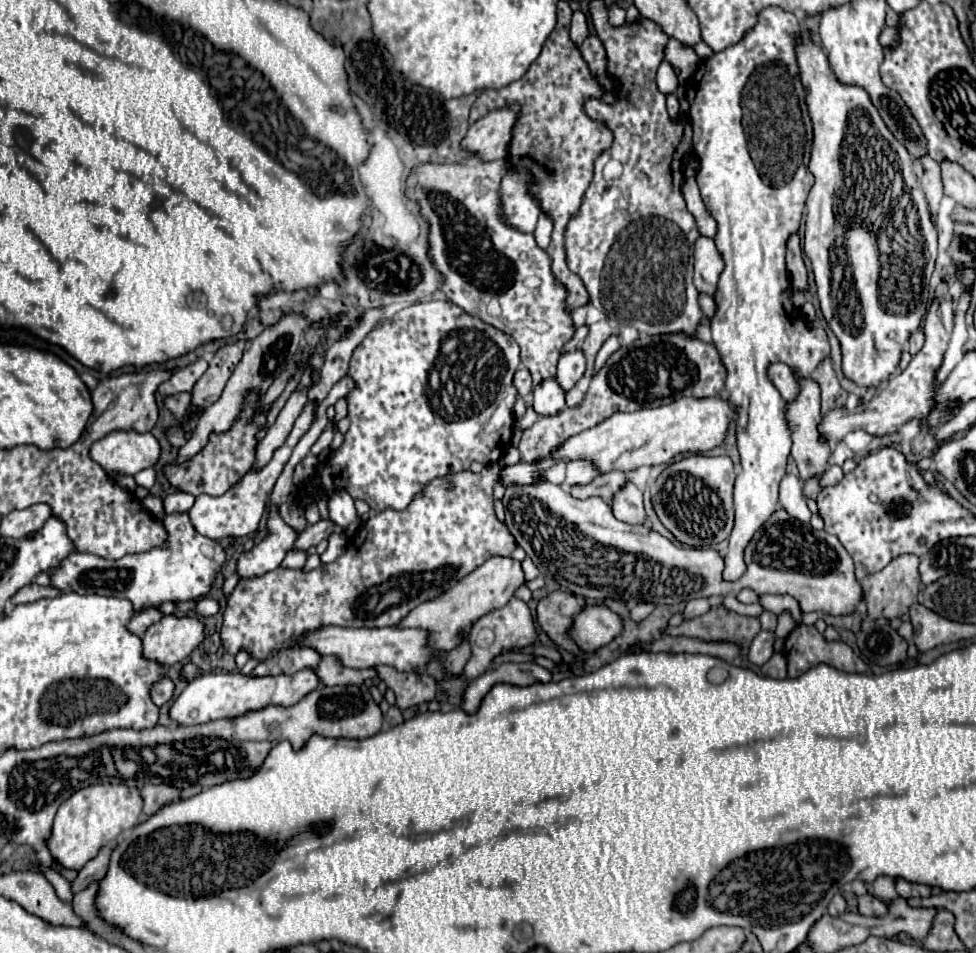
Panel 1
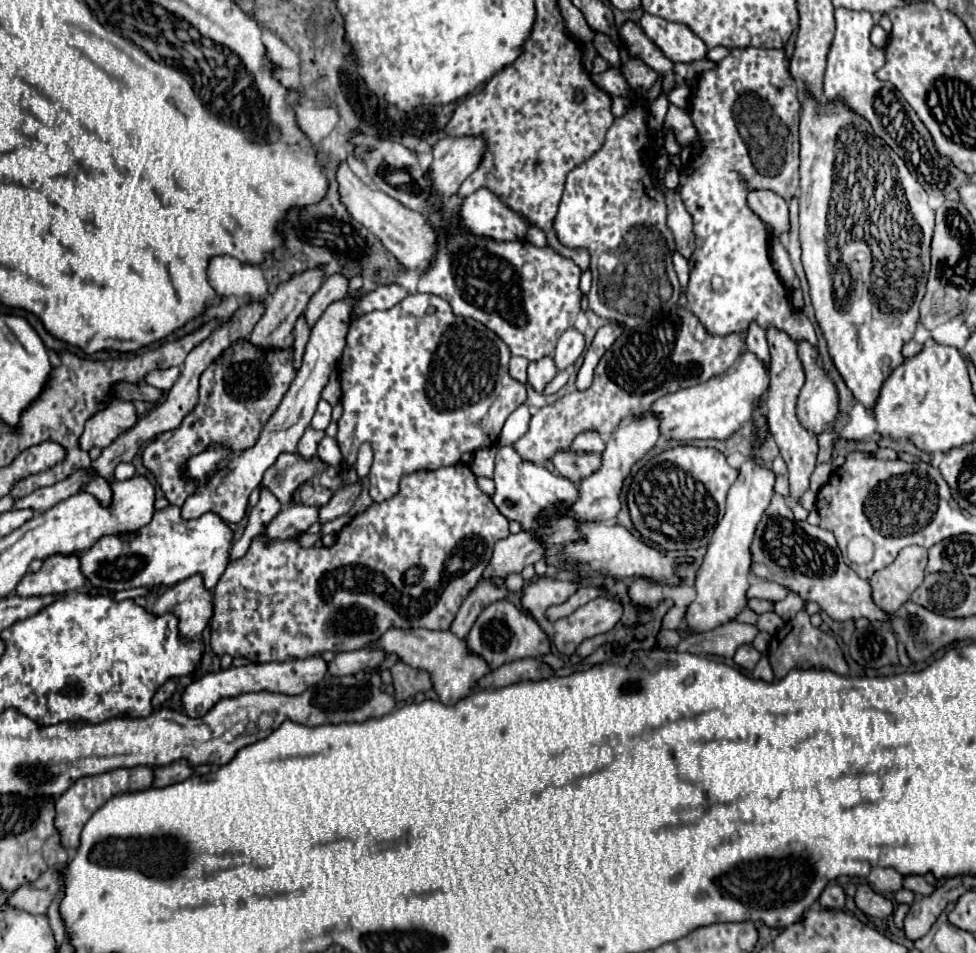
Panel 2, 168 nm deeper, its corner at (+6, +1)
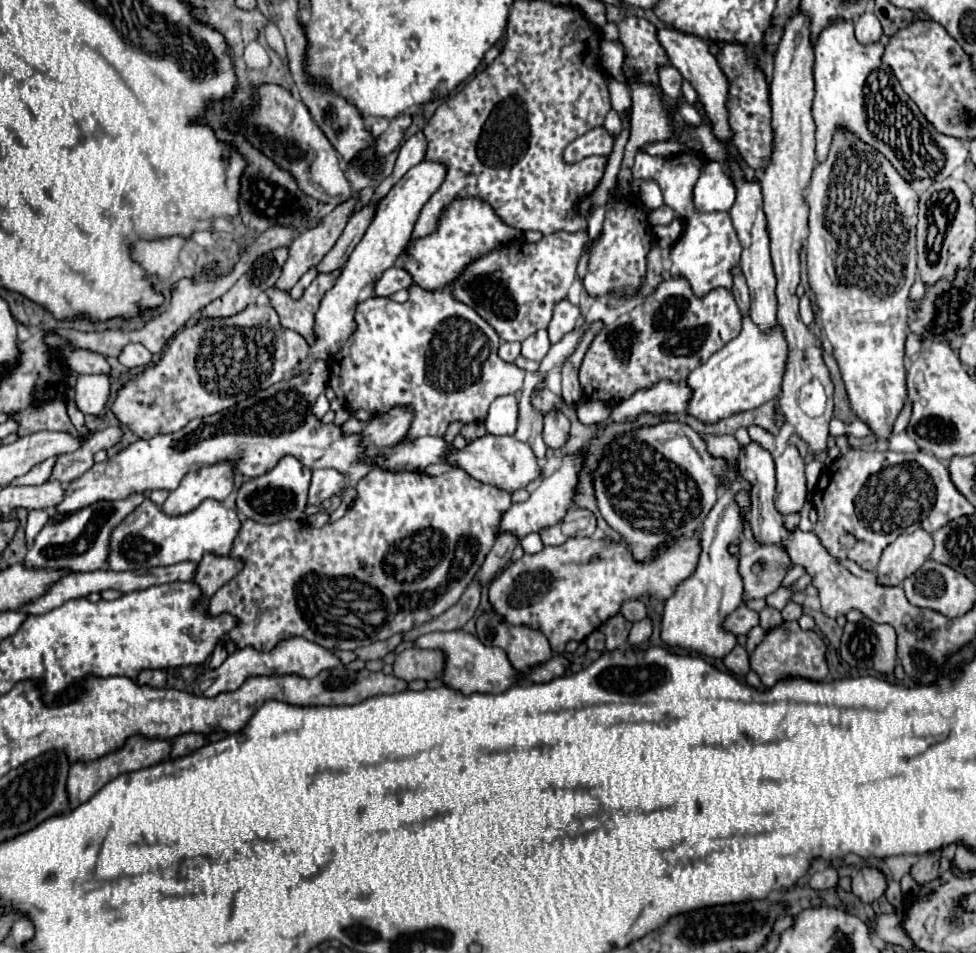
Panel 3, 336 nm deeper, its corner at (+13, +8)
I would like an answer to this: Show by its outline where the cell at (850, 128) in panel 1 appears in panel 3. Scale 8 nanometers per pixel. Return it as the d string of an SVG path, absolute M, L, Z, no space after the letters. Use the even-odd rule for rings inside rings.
M837 128L833 134L833 144L829 150L829 156L819 162L813 168L813 176L809 182L809 190L805 194L805 202L809 206L809 236L805 240L805 254L807 254L807 274L809 274L809 286L815 294L815 306L817 306L817 316L821 320L821 328L827 334L831 346L833 346L833 358L839 364L843 382L847 386L851 410L857 414L859 420L865 420L871 430L875 432L877 438L889 438L893 422L901 408L905 406L905 366L903 366L903 356L905 356L905 336L907 336L907 320L909 320L909 290L913 282L917 280L917 254L915 254L915 224L917 224L917 208L919 208L919 192L911 188L911 184L893 168L893 164L873 146L865 144L855 132L847 128Z

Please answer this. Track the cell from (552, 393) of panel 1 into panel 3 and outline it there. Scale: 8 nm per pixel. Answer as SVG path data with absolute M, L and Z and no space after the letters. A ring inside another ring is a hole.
M545 330L535 332L533 336L529 336L529 340L523 340L521 342L521 346L523 346L521 348L521 356L529 358L529 360L537 360L537 362L541 362L547 356L549 348L551 348Z

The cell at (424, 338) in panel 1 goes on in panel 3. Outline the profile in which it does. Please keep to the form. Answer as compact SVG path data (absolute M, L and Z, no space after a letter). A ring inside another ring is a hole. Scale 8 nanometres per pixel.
M413 284L409 288L409 300L399 304L399 302L393 302L391 298L369 298L365 302L361 302L357 306L357 312L355 312L355 324L357 328L353 330L353 334L349 336L349 340L345 342L345 346L341 348L341 352L337 352L337 356L331 358L329 362L329 386L335 390L337 394L337 400L343 404L343 408L353 416L357 410L367 410L371 416L381 416L385 412L389 412L391 408L397 408L397 406L403 406L407 408L411 414L413 414L413 422L405 434L405 440L413 440L413 438L421 438L421 436L443 436L445 430L449 428L449 424L453 422L463 422L463 424L471 424L471 422L483 422L487 412L489 412L489 406L495 398L503 396L503 394L515 394L521 386L523 386L523 376L525 376L525 370L517 368L515 364L507 364L503 362L499 356L497 356L497 350L501 346L501 338L497 336L497 332L469 306L461 304L459 300L455 300L447 290L425 290L417 284Z

